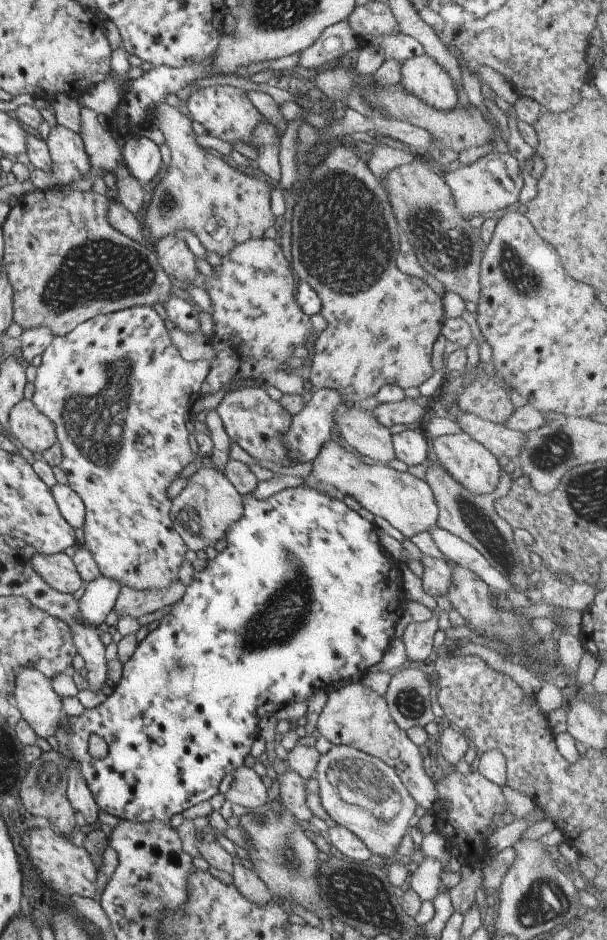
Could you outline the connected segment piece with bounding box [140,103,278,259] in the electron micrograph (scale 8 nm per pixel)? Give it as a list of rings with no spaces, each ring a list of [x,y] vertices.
[[[167,103],[154,108],[151,123],[161,132],[169,147],[170,163],[166,166],[167,172],[157,178],[158,183],[147,193],[140,219],[150,243],[155,243],[167,235],[175,235],[179,230],[187,230],[195,235],[207,252],[215,252],[222,259],[235,245],[249,239],[261,238],[269,226],[277,227],[278,222],[269,209],[269,192],[272,188],[261,178],[241,174],[229,167],[225,161],[207,153],[195,141],[190,121],[182,109]]]

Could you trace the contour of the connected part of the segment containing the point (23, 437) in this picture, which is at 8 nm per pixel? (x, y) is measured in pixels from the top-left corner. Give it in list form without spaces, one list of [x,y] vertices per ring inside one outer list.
[[[22,398],[9,410],[8,432],[32,453],[42,453],[57,443],[52,422],[35,408],[30,399]]]

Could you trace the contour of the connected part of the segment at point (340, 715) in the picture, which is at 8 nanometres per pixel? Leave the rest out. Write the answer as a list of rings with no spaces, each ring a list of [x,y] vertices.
[[[358,681],[345,682],[336,690],[328,692],[328,699],[315,722],[315,728],[325,740],[332,745],[353,747],[383,761],[398,774],[405,790],[421,808],[435,808],[436,788],[433,780],[423,771],[428,760],[427,752],[413,744],[405,731],[395,724],[384,698],[375,691]]]

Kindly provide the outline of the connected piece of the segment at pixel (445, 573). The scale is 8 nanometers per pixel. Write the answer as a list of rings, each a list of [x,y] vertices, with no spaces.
[[[426,555],[420,556],[420,562],[409,563],[415,565],[422,571],[422,589],[431,599],[437,596],[445,597],[448,591],[448,584],[452,581],[452,570],[443,559],[431,558]]]

